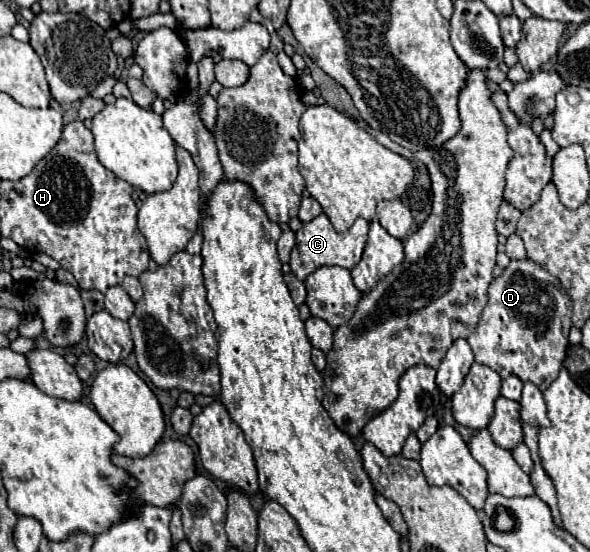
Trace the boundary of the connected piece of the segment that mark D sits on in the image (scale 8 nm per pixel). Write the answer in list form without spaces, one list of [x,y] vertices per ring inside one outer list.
[[[525,258],[511,260],[503,274],[489,284],[489,302],[467,342],[473,348],[475,362],[489,366],[501,378],[515,374],[545,392],[559,376],[569,346],[569,328],[571,304],[561,282]]]

